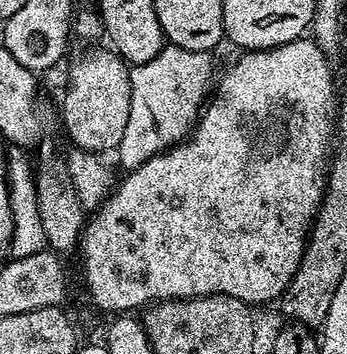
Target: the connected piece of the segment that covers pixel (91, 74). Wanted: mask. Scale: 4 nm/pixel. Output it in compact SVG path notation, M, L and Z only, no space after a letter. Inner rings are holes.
M102 45L94 51L85 51L69 67L69 88L65 91L65 108L61 111L61 119L65 122L65 131L73 142L74 148L94 153L112 152L123 141L123 133L127 129L127 117L131 113L131 67L116 51Z

